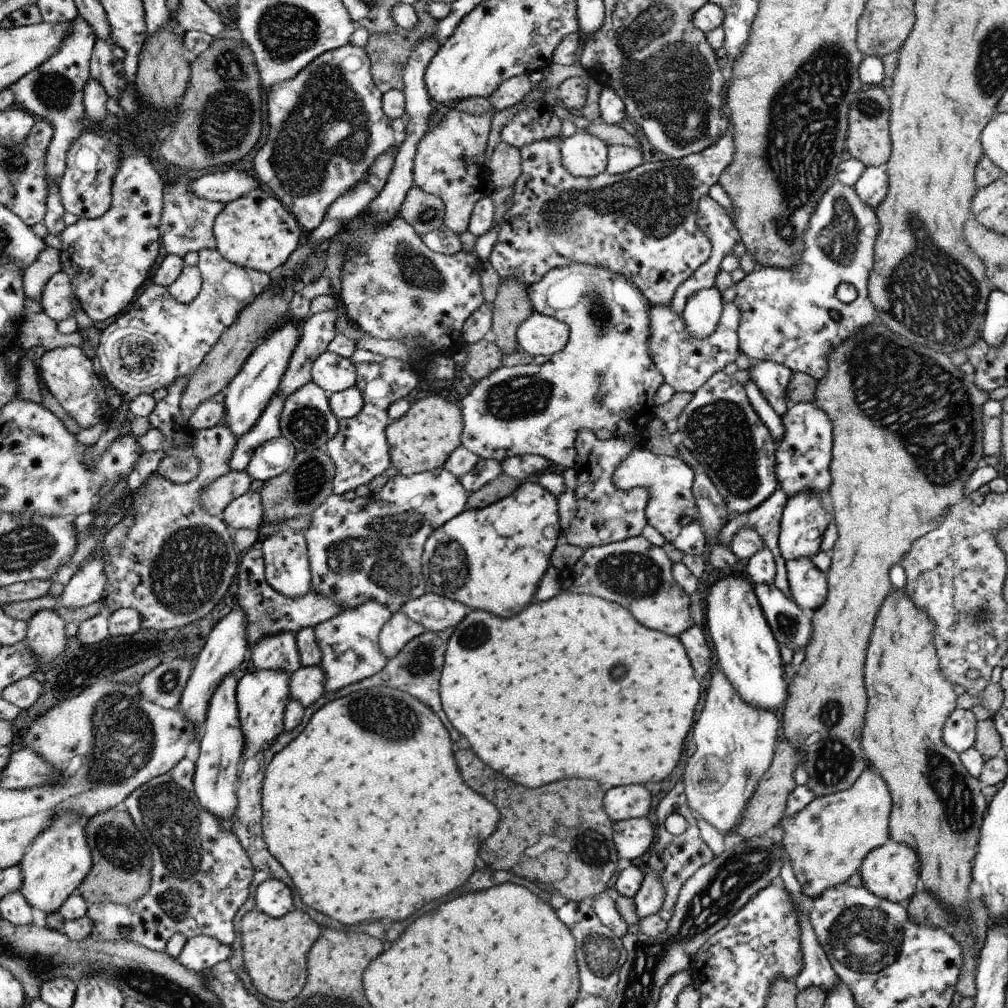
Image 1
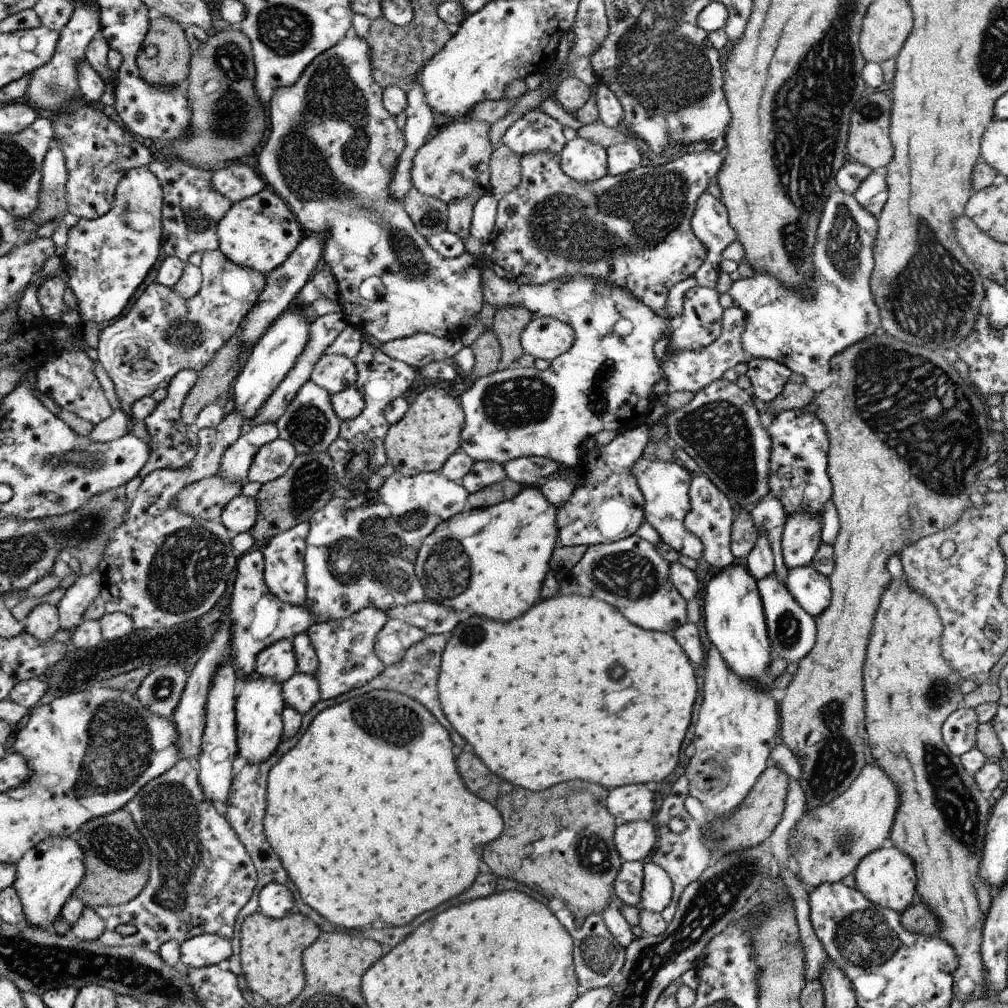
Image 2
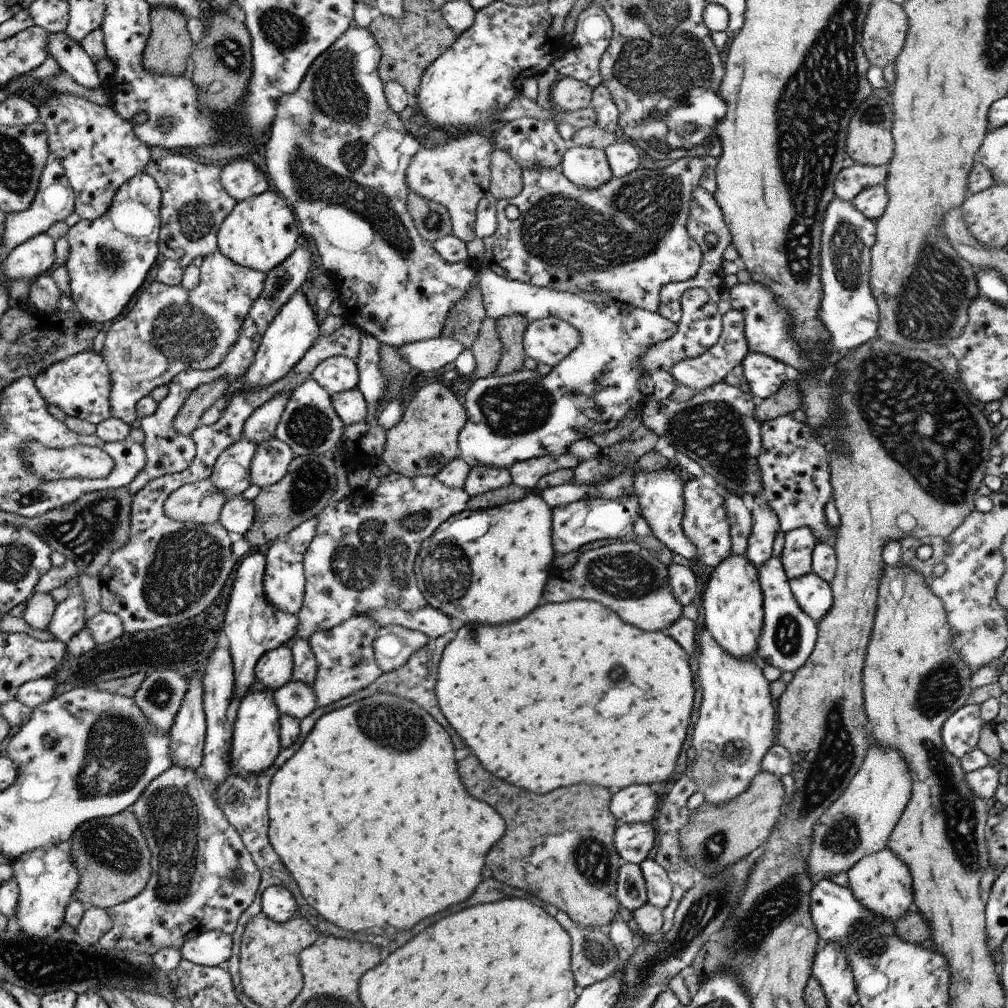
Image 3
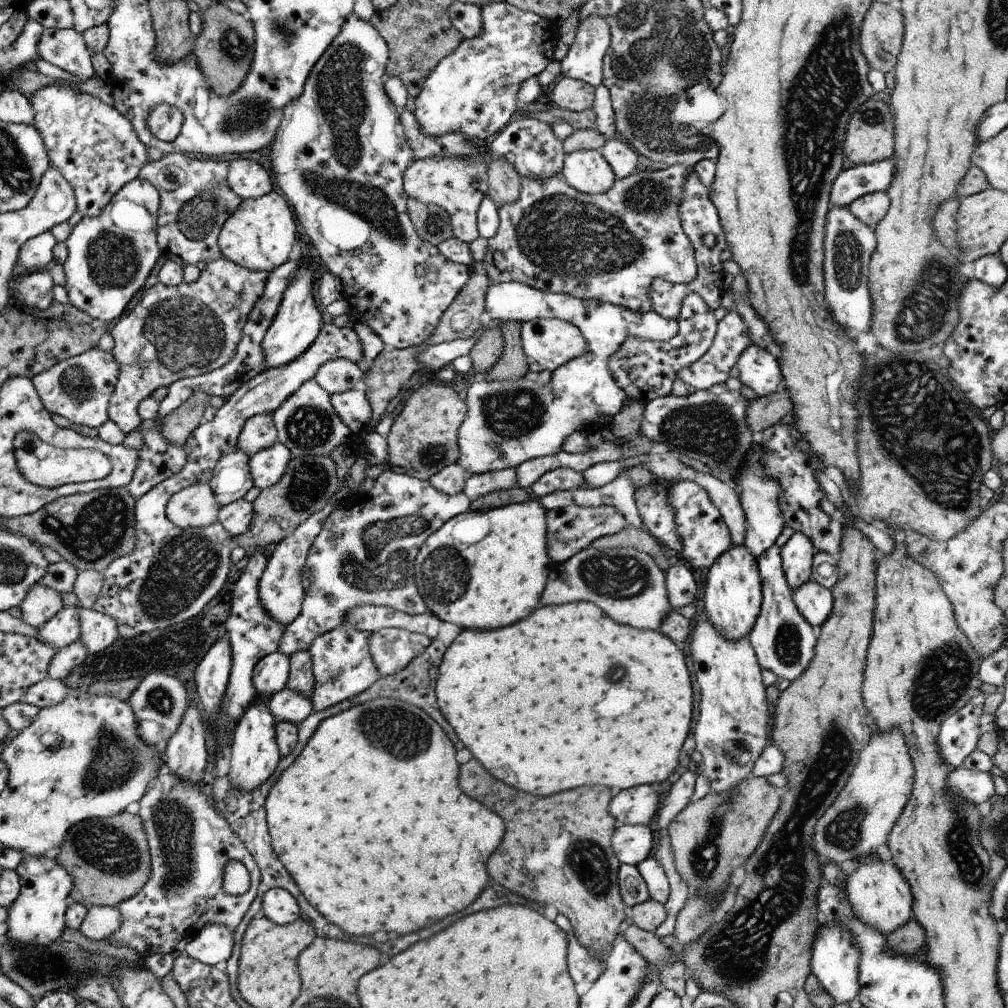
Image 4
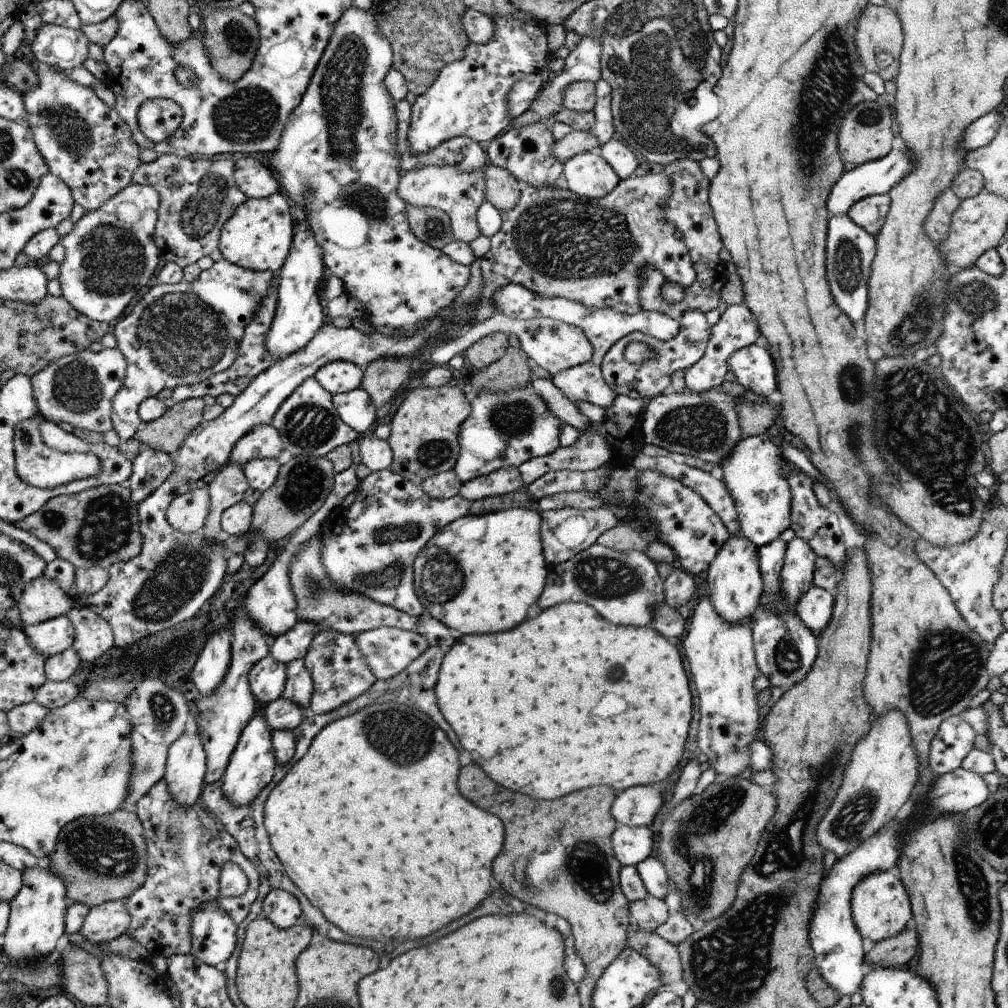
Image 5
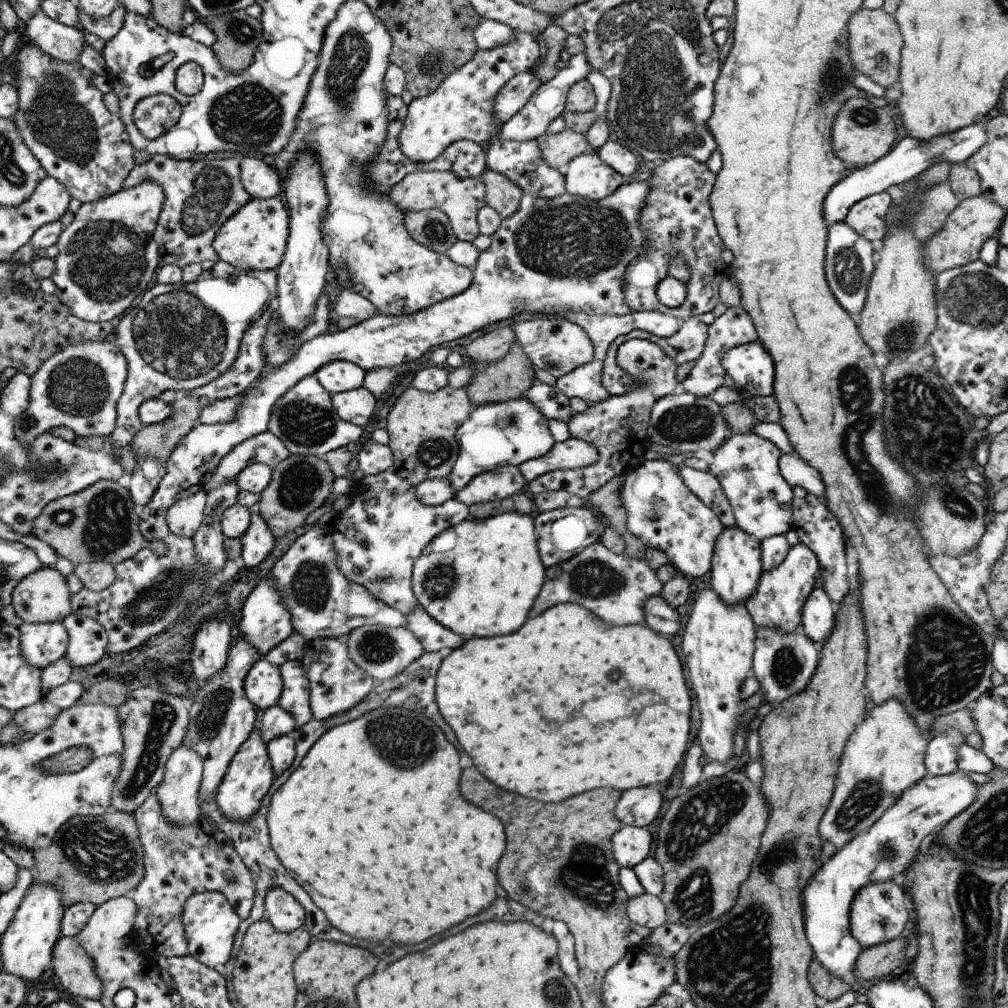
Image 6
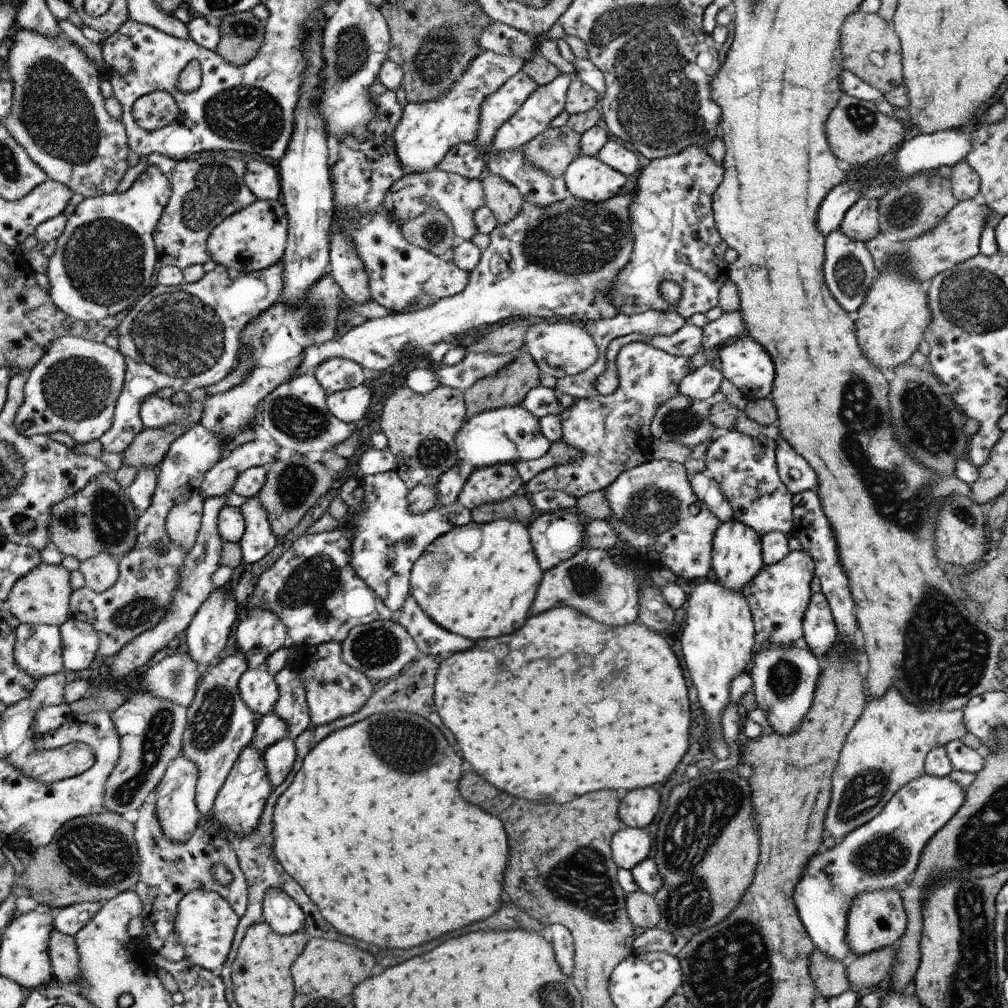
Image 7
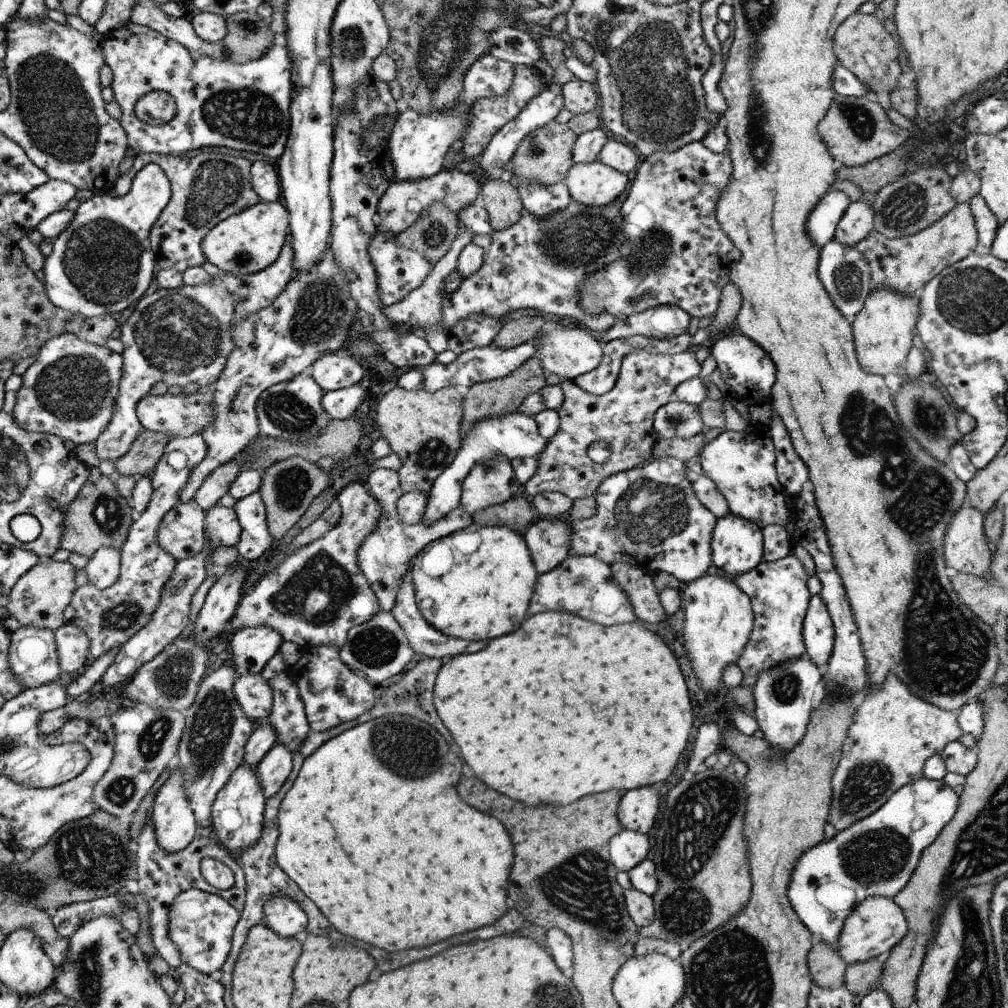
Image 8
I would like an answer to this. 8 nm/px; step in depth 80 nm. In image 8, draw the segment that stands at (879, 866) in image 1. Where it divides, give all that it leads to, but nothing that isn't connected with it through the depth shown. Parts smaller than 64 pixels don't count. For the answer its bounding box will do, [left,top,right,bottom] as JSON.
[835,894,908,964]

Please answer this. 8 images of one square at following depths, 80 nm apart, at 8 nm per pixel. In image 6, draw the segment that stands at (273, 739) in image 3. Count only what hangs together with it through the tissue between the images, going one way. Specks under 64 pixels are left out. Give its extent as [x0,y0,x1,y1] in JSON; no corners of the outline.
[215,728,275,822]

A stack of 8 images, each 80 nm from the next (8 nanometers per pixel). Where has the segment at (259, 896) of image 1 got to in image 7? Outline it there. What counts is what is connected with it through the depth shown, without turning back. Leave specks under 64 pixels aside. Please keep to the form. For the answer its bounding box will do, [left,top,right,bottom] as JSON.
[262,889,306,935]

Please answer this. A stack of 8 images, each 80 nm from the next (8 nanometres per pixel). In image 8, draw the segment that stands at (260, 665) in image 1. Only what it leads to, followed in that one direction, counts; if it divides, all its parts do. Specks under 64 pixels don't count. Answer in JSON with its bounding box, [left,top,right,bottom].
[234,673,274,723]

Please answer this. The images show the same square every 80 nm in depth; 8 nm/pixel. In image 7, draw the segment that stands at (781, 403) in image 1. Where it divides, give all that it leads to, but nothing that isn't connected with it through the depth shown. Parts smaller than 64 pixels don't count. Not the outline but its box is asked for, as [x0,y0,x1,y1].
[716,337,775,401]

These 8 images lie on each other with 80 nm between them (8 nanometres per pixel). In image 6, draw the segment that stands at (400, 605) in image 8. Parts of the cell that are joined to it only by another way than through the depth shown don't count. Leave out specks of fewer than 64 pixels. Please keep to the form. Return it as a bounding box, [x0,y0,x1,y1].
[407,607,465,652]

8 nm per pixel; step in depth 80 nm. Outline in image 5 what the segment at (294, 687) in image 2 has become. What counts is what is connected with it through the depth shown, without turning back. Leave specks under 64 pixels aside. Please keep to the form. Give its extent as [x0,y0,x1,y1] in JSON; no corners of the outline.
[264,697,306,731]

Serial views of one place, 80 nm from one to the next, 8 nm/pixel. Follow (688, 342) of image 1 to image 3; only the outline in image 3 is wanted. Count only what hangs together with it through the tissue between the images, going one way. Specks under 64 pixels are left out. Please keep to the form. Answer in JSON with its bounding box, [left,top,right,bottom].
[670,309,750,391]

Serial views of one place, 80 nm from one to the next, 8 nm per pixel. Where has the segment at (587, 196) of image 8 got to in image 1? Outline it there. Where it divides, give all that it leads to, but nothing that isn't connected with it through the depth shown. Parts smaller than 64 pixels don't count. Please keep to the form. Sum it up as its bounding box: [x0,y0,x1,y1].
[562,130,610,178]

